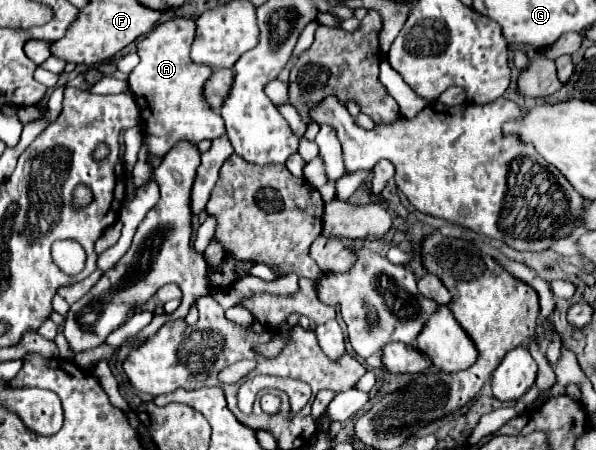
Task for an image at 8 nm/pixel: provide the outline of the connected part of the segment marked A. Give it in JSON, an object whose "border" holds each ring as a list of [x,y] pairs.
{"border":[[[170,19],[166,23],[160,23],[144,39],[138,41],[140,63],[130,73],[128,85],[136,101],[142,105],[140,117],[146,123],[146,137],[148,137],[146,143],[152,156],[164,156],[180,139],[198,143],[202,139],[216,139],[224,135],[224,121],[220,121],[220,113],[208,109],[208,105],[204,105],[204,97],[200,97],[200,89],[204,87],[204,81],[212,75],[212,71],[206,65],[202,67],[190,61],[190,47],[194,35],[196,35],[196,23],[192,19]]]}

